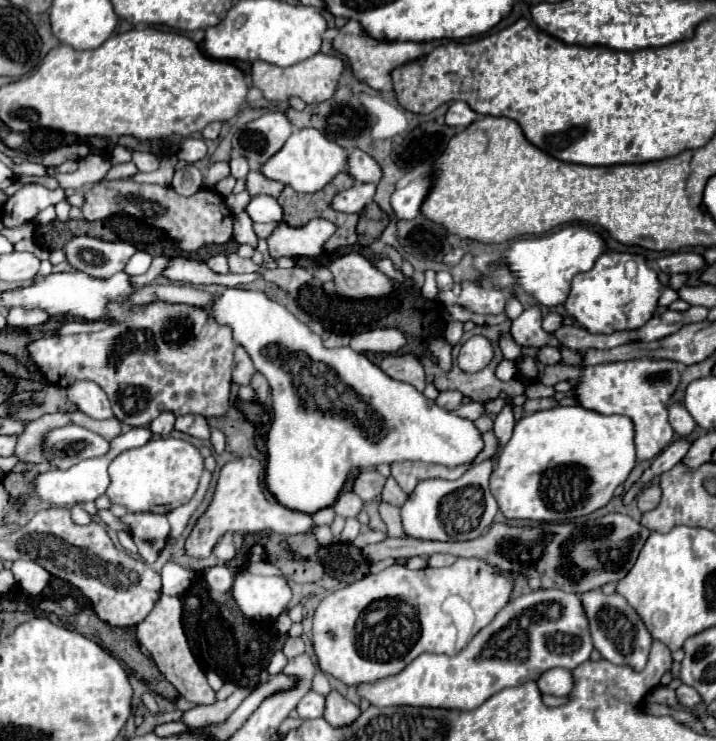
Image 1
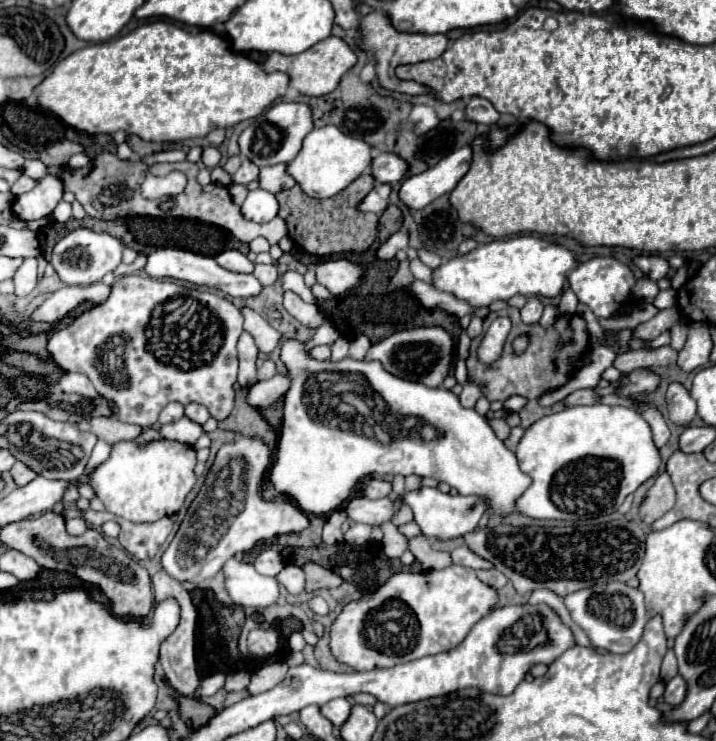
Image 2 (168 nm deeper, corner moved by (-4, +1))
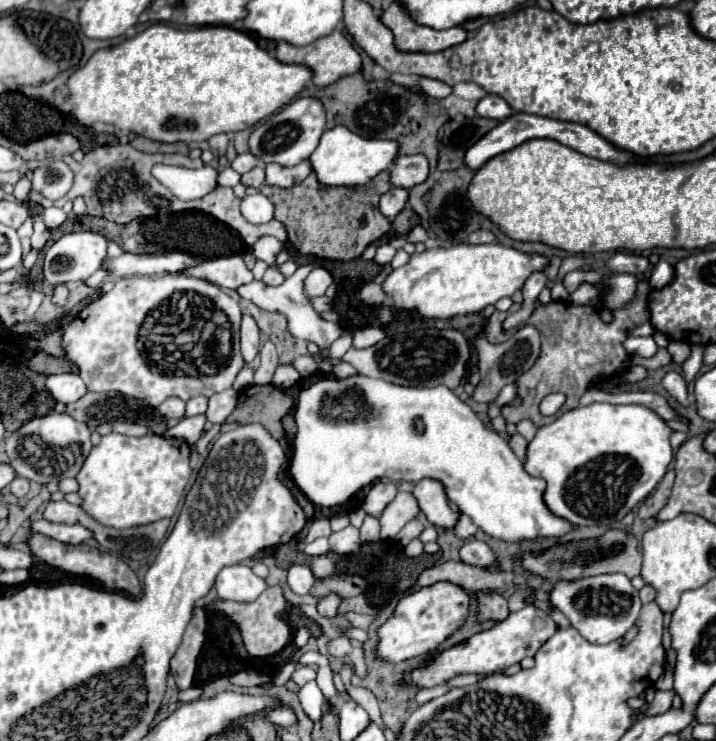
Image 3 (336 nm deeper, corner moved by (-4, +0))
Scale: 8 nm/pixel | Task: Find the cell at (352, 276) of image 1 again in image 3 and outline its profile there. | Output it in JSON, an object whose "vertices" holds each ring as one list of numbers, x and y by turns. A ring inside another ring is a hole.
{"vertices":[[317,267,313,269,307,279,305,279,305,293,309,297,315,297,315,295,325,295,327,287,333,283,333,275,325,269,325,267]]}

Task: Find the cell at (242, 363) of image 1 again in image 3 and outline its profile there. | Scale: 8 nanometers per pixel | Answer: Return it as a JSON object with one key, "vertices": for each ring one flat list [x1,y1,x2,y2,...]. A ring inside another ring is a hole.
{"vertices":[[243,315,243,323,241,323,241,355,243,355,245,363,251,363,257,353,259,353,259,329,257,329,257,323,253,321,253,317]]}

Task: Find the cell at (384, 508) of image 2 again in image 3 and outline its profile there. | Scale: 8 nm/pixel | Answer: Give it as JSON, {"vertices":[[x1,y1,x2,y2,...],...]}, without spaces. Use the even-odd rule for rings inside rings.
{"vertices":[[397,493,397,497,377,517,381,527,381,539,395,539,399,529,419,513,415,497,411,493]]}

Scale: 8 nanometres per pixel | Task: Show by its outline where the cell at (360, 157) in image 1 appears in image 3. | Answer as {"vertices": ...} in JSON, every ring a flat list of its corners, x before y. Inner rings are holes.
{"vertices":[[399,155,391,167,391,185,411,189,425,181,429,175,429,163,423,155]]}

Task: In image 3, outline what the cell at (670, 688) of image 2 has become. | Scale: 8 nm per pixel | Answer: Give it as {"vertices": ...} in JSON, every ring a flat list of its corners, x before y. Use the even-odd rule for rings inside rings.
{"vertices":[[657,691,653,703,649,705,649,711,645,715,657,715,657,713,665,713,667,709,671,709,673,705,673,697,675,691]]}

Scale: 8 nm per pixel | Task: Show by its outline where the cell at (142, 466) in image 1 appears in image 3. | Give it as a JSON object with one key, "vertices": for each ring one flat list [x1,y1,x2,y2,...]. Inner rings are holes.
{"vertices":[[147,433,145,437,103,435,77,475,79,495,83,497,81,507,103,525,115,529,173,517,191,475,189,453,189,445,183,439,165,439,155,433]]}

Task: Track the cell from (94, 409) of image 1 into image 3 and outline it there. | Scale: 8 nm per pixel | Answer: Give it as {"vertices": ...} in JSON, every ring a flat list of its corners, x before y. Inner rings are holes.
{"vertices":[[61,373,61,375,49,375,45,387,51,391,55,401,59,403,75,403,87,393,87,387,79,373]]}

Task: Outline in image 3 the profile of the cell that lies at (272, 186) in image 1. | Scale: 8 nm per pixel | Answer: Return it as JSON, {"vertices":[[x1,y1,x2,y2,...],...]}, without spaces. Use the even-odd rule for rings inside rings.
{"vertices":[[303,161,303,163,295,165,295,167,281,167,277,163,269,163,265,167,265,183,273,185,273,187,289,189,289,187,301,183,309,173,311,173,309,161]]}

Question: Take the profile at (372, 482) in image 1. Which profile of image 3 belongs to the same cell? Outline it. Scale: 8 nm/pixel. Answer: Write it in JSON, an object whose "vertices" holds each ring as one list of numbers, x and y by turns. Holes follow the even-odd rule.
{"vertices":[[377,481,371,485,365,501,363,501,363,509,369,515,379,515,379,511,383,511,383,507,387,507,387,503,397,495,397,487,391,481]]}

